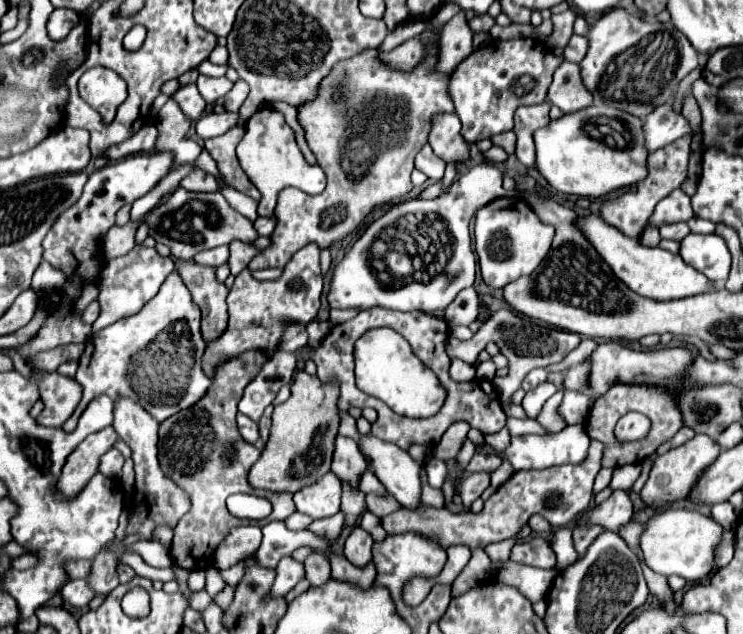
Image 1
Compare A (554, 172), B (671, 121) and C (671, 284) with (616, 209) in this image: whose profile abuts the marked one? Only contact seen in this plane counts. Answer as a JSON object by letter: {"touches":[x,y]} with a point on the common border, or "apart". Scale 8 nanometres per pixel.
{"A":{"touches":[647,171]},"B":{"touches":[670,142]},"C":{"touches":[617,228]}}

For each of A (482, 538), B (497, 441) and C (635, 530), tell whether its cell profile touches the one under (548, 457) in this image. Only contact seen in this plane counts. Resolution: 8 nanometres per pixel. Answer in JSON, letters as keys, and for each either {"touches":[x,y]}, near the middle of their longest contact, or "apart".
{"A":{"touches":[559,464]},"B":{"touches":[497,450]},"C":"apart"}

